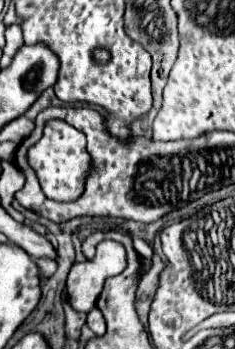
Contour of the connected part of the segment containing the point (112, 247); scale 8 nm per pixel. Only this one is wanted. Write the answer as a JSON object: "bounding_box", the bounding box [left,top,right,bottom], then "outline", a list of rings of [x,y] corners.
{"bounding_box":[66,241,126,313],"outline":[[[102,241],[96,247],[96,255],[84,263],[75,262],[68,275],[66,293],[70,297],[70,305],[76,311],[88,313],[102,291],[104,279],[126,269],[126,251],[118,241]]]}

